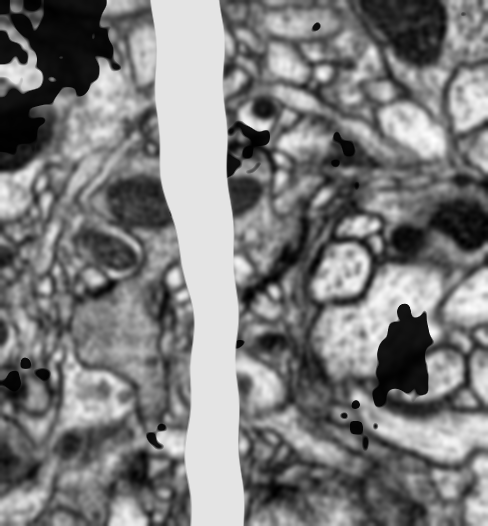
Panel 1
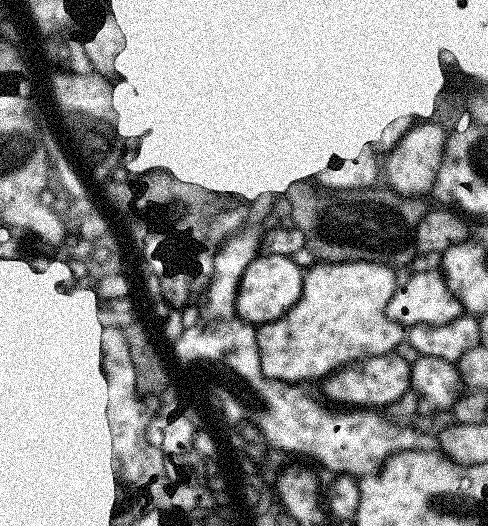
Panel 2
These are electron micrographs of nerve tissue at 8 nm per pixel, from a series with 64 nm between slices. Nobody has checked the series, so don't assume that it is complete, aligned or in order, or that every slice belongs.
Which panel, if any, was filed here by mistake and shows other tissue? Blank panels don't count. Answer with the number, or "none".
none

